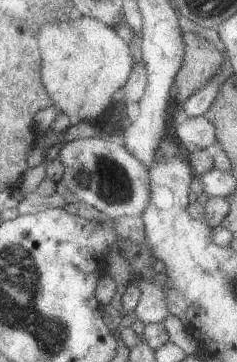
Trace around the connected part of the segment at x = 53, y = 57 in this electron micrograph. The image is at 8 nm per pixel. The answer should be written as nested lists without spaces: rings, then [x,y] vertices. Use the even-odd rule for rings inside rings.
[[[82,16],[78,20],[50,21],[39,30],[38,44],[42,55],[42,82],[65,115],[79,121],[95,121],[109,112],[113,94],[130,80],[133,54],[116,28],[101,20]]]

